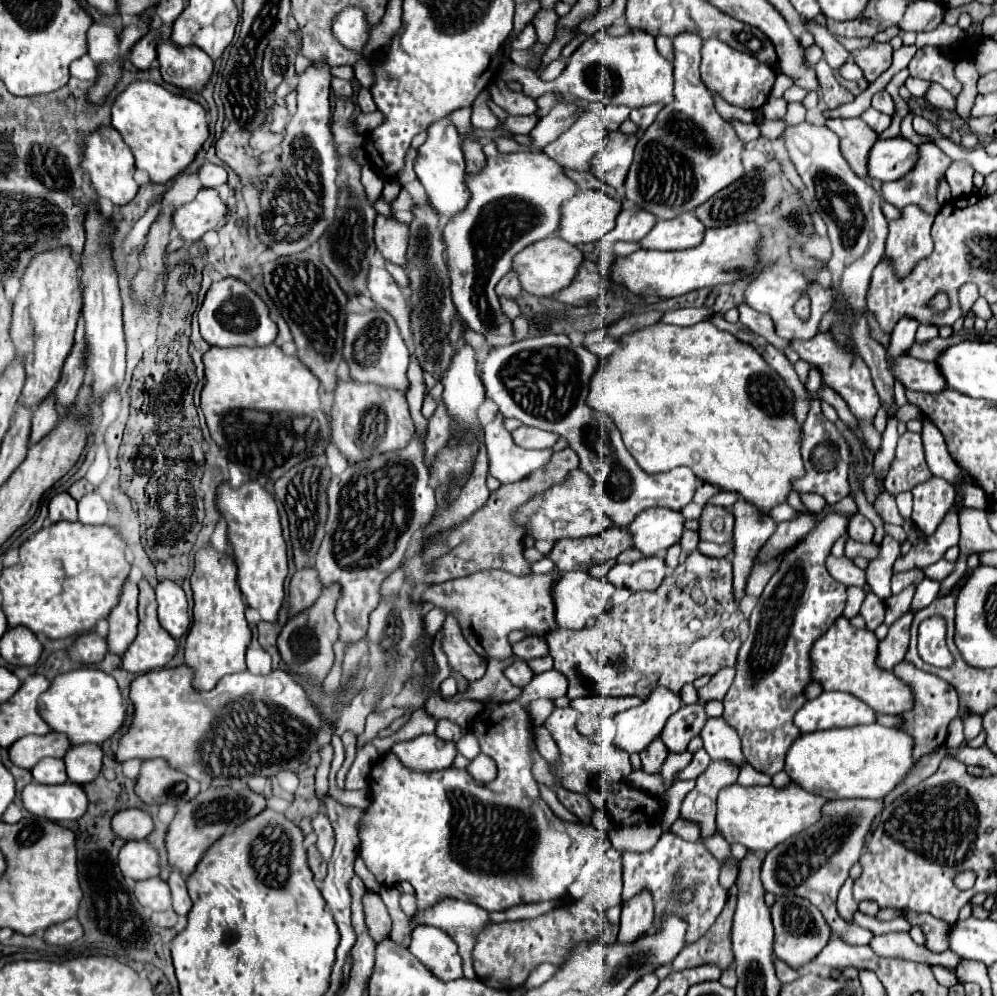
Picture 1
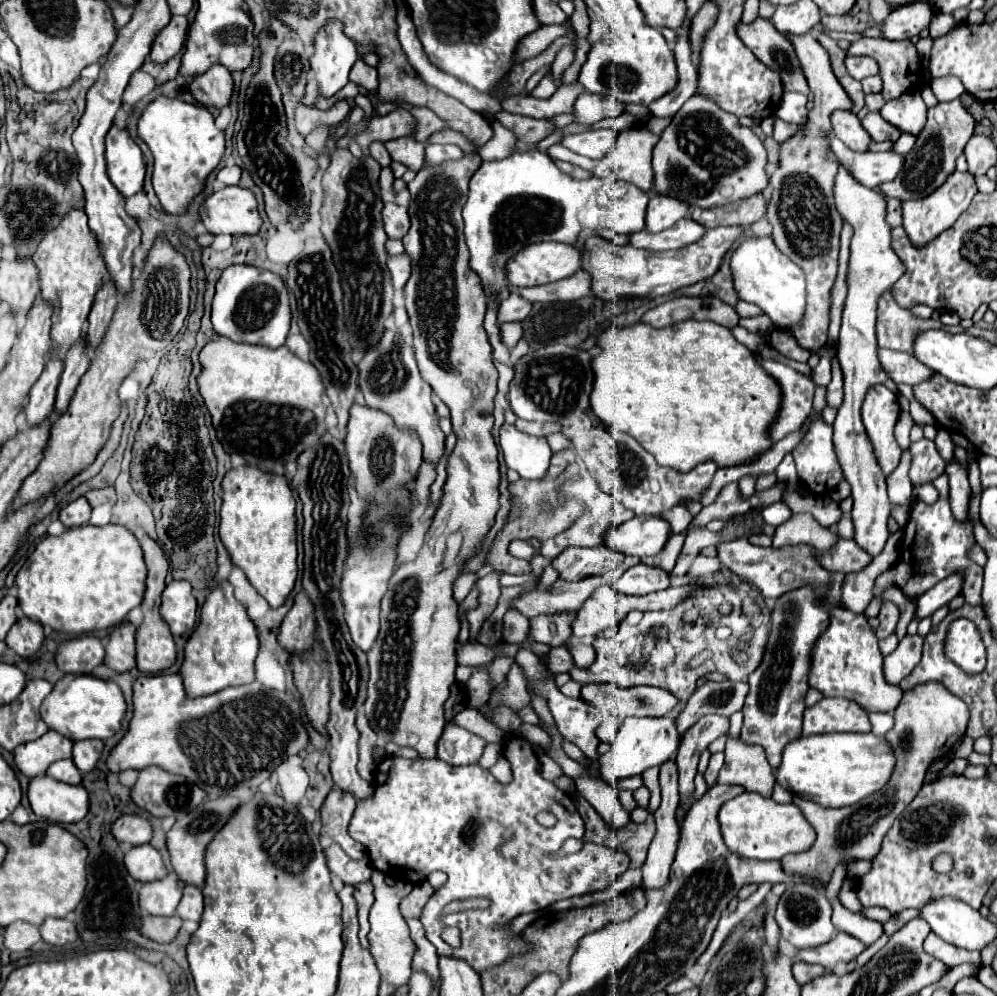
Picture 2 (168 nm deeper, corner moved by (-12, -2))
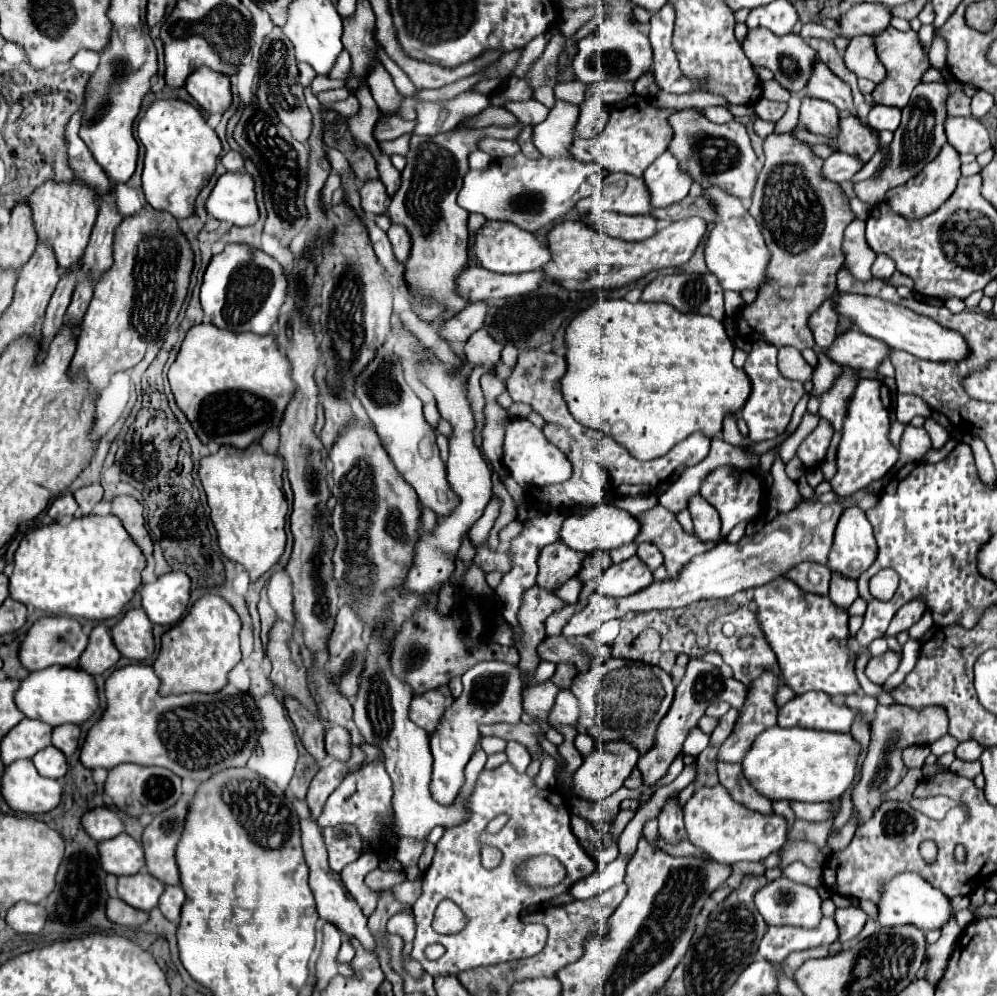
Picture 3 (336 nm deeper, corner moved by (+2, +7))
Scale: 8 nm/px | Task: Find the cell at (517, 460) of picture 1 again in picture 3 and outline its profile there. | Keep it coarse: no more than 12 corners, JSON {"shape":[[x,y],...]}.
{"shape":[[506,419],[502,461],[524,489],[562,483],[568,457],[528,419]]}

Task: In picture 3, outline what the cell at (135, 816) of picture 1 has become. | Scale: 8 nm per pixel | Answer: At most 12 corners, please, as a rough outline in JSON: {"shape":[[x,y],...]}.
{"shape":[[108,807],[82,817],[86,833],[96,841],[118,837],[124,821]]}

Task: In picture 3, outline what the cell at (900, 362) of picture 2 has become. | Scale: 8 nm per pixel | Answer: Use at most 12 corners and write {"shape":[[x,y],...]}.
{"shape":[[852,327],[826,355],[838,365],[876,371],[890,351]]}

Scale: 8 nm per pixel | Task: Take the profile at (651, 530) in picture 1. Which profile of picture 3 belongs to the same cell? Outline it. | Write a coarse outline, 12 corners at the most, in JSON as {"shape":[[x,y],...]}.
{"shape":[[614,505],[570,515],[562,541],[574,551],[632,543],[640,523]]}

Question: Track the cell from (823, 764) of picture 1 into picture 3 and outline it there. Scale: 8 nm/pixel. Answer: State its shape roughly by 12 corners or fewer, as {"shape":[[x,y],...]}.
{"shape":[[770,727],[742,759],[758,793],[836,801],[852,733]]}

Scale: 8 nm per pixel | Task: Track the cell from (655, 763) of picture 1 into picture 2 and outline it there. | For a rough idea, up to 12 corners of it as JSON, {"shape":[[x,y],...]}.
{"shape":[[676,764],[660,766],[656,836],[642,866],[642,888],[668,882],[680,828]]}

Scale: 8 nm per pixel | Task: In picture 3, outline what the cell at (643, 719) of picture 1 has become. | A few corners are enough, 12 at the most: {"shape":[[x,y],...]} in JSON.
{"shape":[[616,739],[584,757],[574,793],[600,803],[624,785],[638,749]]}

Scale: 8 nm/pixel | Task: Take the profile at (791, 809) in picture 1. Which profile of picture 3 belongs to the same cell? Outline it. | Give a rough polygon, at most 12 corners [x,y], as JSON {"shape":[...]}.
{"shape":[[722,785],[684,805],[688,839],[718,863],[762,861],[788,821]]}

